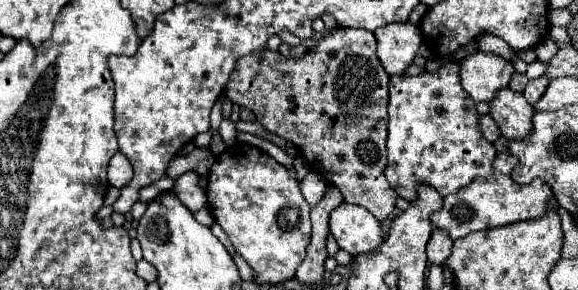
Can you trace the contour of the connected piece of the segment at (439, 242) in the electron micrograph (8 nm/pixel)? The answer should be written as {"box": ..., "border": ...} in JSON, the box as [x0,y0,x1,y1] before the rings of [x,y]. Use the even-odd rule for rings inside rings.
{"box":[426,229,452,265],"border":[[[434,229],[432,237],[428,241],[426,253],[428,253],[428,261],[432,265],[444,265],[446,259],[450,257],[450,253],[452,253],[452,239],[444,231]]]}

